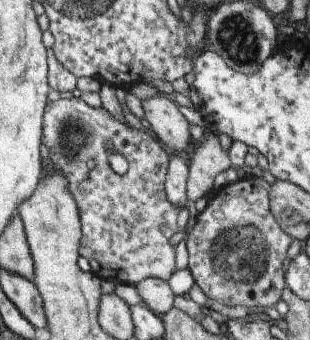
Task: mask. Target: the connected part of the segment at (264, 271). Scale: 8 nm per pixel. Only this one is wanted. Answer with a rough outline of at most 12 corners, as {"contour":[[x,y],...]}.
{"contour":[[270,184],[219,189],[186,239],[195,283],[272,307],[292,238]]}

